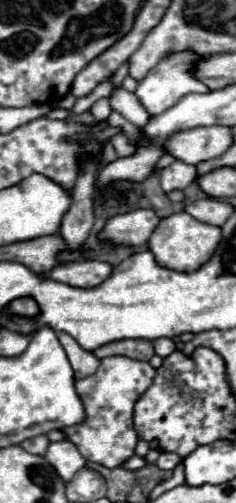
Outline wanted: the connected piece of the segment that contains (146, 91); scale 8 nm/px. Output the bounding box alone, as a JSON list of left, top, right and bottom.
[135,51,209,115]

